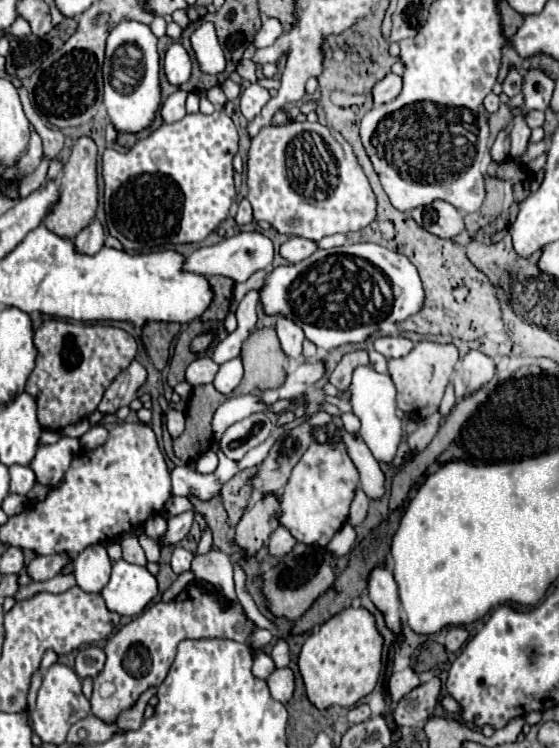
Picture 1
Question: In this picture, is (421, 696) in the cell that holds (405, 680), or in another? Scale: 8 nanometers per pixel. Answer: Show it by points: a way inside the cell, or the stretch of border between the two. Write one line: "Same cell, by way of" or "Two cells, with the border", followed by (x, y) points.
Two cells, with the border (395, 704), (400, 702), (404, 695), (413, 691), (416, 687), (421, 687), (424, 679)

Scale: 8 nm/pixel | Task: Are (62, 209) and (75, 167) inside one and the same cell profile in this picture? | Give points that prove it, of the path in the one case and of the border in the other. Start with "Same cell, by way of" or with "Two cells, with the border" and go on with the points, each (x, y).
Same cell, by way of (67, 188)

